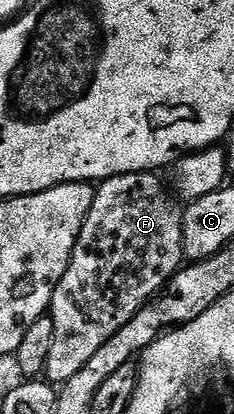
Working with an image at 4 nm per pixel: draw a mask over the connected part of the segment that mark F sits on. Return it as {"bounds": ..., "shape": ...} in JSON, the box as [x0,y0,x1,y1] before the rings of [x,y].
{"bounds":[46,172,184,385],"shape":[[[134,172],[114,176],[95,188],[95,201],[81,226],[69,266],[51,299],[53,346],[49,346],[46,379],[52,385],[66,385],[97,350],[117,334],[148,303],[155,291],[179,271],[184,263],[183,214],[172,189],[158,180],[155,172]]]}

